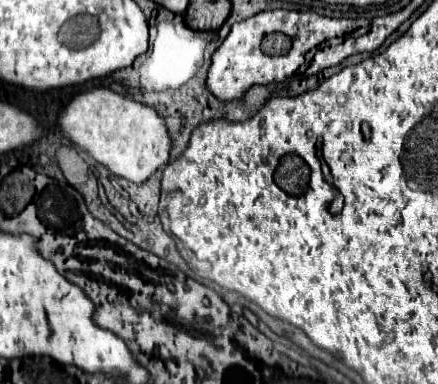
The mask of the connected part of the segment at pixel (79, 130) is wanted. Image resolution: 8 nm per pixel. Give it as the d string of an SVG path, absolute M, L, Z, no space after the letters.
M99 86L75 95L59 118L63 134L71 144L89 152L113 174L131 182L145 182L169 158L171 140L163 118L155 108L143 106L131 98Z

